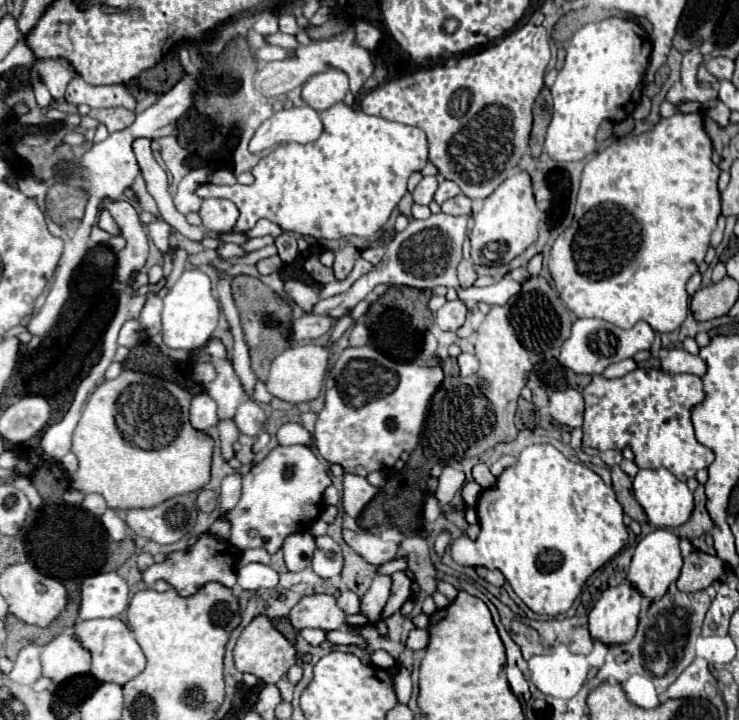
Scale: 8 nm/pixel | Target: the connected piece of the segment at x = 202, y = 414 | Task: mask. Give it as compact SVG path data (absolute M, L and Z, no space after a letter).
M197 394L191 400L189 420L195 430L207 430L207 428L215 426L219 420L217 420L217 406L215 406L213 398L209 398L207 394Z

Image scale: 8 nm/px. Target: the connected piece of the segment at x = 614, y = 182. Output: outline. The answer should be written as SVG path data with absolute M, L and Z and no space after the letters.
M699 110L693 114L675 112L671 118L659 120L651 130L647 130L643 134L619 138L585 164L583 176L581 176L581 188L577 194L575 218L573 218L571 226L555 240L551 254L549 254L549 272L555 282L555 288L561 296L561 300L569 306L569 310L577 318L601 318L601 320L611 322L621 328L633 328L639 320L643 320L651 328L655 328L655 332L661 332L661 334L673 332L675 328L681 326L681 322L687 318L687 312L689 312L689 296L685 292L685 284L697 272L699 264L703 262L705 252L709 248L709 236L717 226L717 218L721 216L721 196L717 190L719 168L717 168L717 164L713 164L711 154L713 154L713 144L703 126L703 112Z

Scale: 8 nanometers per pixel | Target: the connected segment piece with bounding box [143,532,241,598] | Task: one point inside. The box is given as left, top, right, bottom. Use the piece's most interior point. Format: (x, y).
(211, 559)

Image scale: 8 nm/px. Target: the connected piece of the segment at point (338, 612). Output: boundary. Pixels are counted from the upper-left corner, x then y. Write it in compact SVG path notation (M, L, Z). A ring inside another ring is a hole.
M313 594L303 596L289 614L289 622L301 628L321 628L321 630L337 630L345 624L345 612L337 606L335 598L329 594Z

